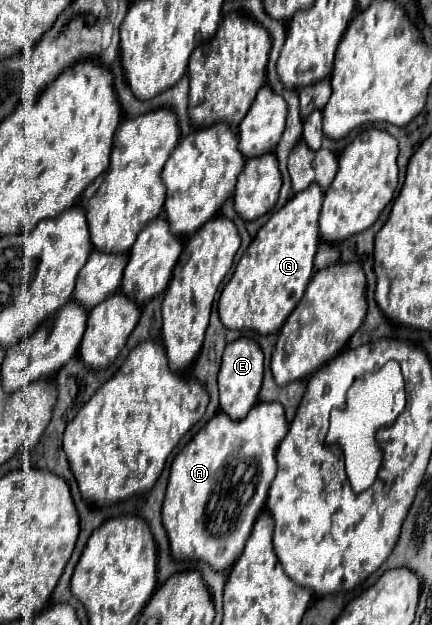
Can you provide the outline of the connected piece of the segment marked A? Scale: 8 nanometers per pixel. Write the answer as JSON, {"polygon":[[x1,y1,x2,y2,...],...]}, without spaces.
{"polygon":[[256,403,242,421,232,421,222,411,216,413,174,457,162,505,162,521,174,561,198,559,214,571,226,571,236,563,258,515,264,511,268,487,278,469,276,449,286,433,284,407,280,403]]}

